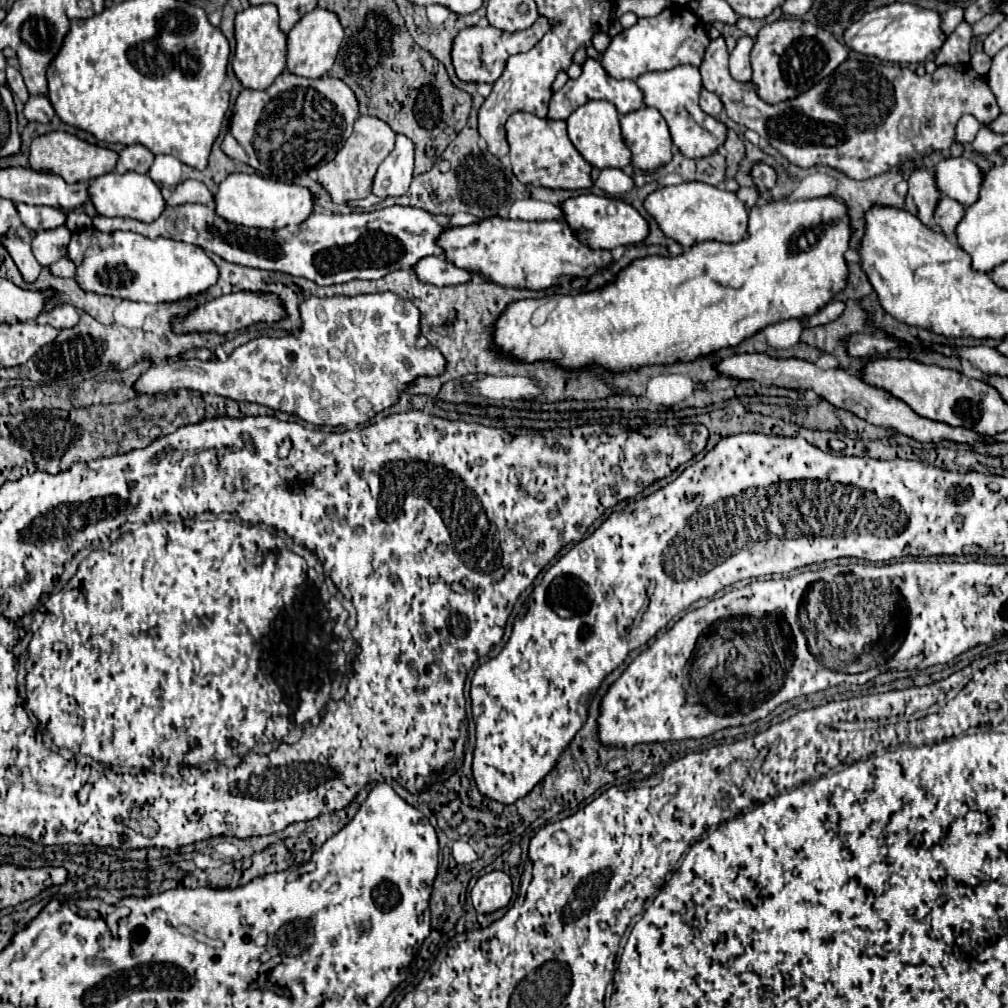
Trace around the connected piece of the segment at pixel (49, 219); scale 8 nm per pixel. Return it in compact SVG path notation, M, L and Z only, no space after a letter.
M16 204L18 214L22 218L22 224L30 230L52 230L66 222L66 214L52 206L28 206L28 204Z

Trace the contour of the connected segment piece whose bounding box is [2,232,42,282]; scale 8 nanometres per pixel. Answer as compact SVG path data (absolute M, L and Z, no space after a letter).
M8 232L6 236L2 236L2 246L10 252L12 260L16 262L18 270L22 272L24 282L34 282L42 270L42 266L36 262L30 244L26 244L24 240L20 240L14 232Z

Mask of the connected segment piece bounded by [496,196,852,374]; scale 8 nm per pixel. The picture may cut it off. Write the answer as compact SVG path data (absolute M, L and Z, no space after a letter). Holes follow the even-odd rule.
M822 196L822 198L810 198L810 200L784 200L784 202L766 202L764 206L754 206L748 212L748 238L744 238L742 242L736 244L722 244L722 242L698 242L696 246L688 248L686 252L682 252L680 256L646 256L646 258L638 258L634 262L630 262L626 268L622 268L618 272L618 278L602 288L596 288L592 292L582 292L576 296L562 296L562 294L554 294L554 296L546 296L546 298L528 298L528 300L520 300L520 302L512 302L512 306L508 306L508 310L504 310L504 314L500 314L500 318L496 318L496 346L500 346L500 350L504 350L504 354L512 354L512 358L520 358L520 362L540 362L540 358L552 358L552 362L556 362L556 366L564 366L564 370L580 370L586 366L600 366L608 372L628 372L628 370L638 370L640 366L652 366L652 364L674 364L674 362L694 362L700 356L708 356L716 350L722 348L734 348L738 346L742 340L750 338L752 334L760 332L762 328L776 324L776 322L784 322L790 318L806 318L816 314L826 302L832 300L832 296L836 292L840 292L846 286L846 278L848 278L848 270L844 264L844 252L848 250L848 240L850 240L850 220L846 214L846 206L830 196ZM548 306L548 314L546 318L540 322L540 308Z

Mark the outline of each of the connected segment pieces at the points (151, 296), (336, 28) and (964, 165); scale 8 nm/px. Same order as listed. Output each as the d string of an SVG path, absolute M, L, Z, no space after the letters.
M94 228L76 232L72 234L68 256L76 264L76 278L84 290L148 304L196 296L214 286L220 276L216 264L200 246L170 238L150 240L136 232L102 234Z
M314 8L308 12L290 32L288 32L288 64L286 68L292 74L304 76L304 78L320 78L328 74L332 68L340 42L344 38L344 28L338 20L338 14L324 10L324 8Z
M944 158L936 164L934 170L938 190L960 202L962 206L970 206L978 200L978 190L982 184L980 168L968 158Z

